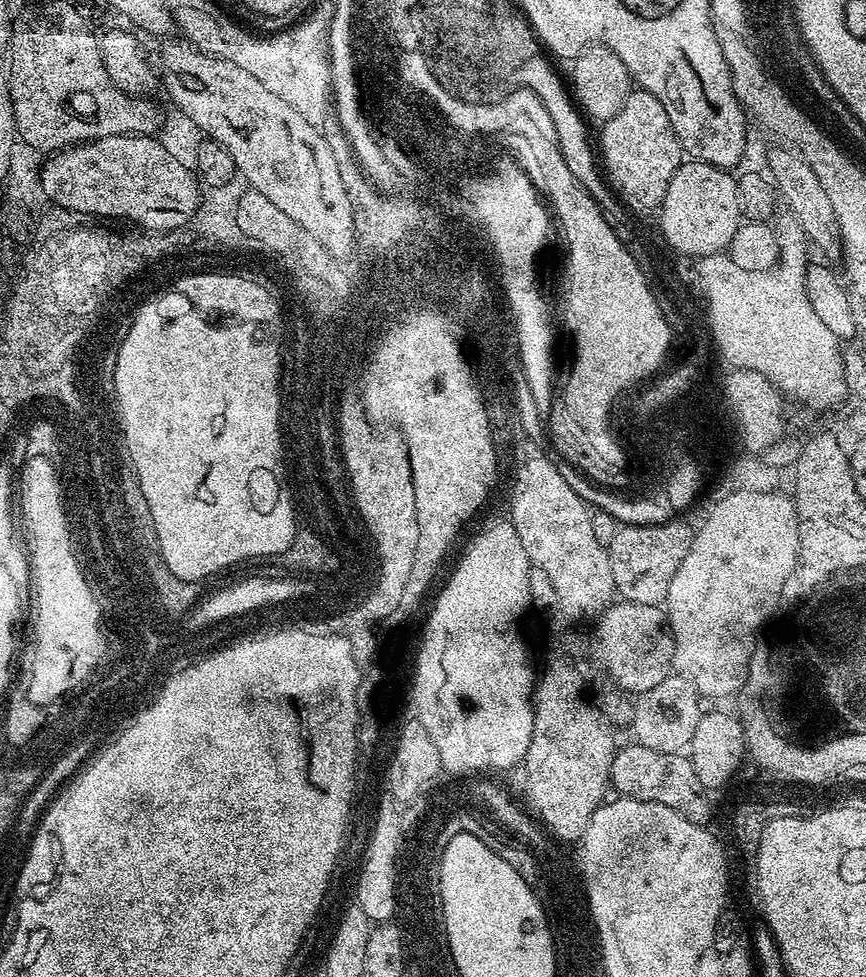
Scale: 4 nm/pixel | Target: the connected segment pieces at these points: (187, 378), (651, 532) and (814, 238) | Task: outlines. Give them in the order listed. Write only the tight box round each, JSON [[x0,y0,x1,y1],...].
[[116,294,292,576],[606,518,693,606],[767,148,843,264]]

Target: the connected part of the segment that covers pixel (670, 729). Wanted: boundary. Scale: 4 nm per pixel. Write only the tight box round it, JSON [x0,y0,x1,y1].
[630,674,702,753]

